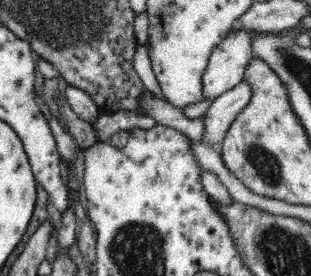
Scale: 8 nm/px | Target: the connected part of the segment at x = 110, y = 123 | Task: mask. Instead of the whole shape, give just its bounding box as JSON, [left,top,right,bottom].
[91,112,159,143]

